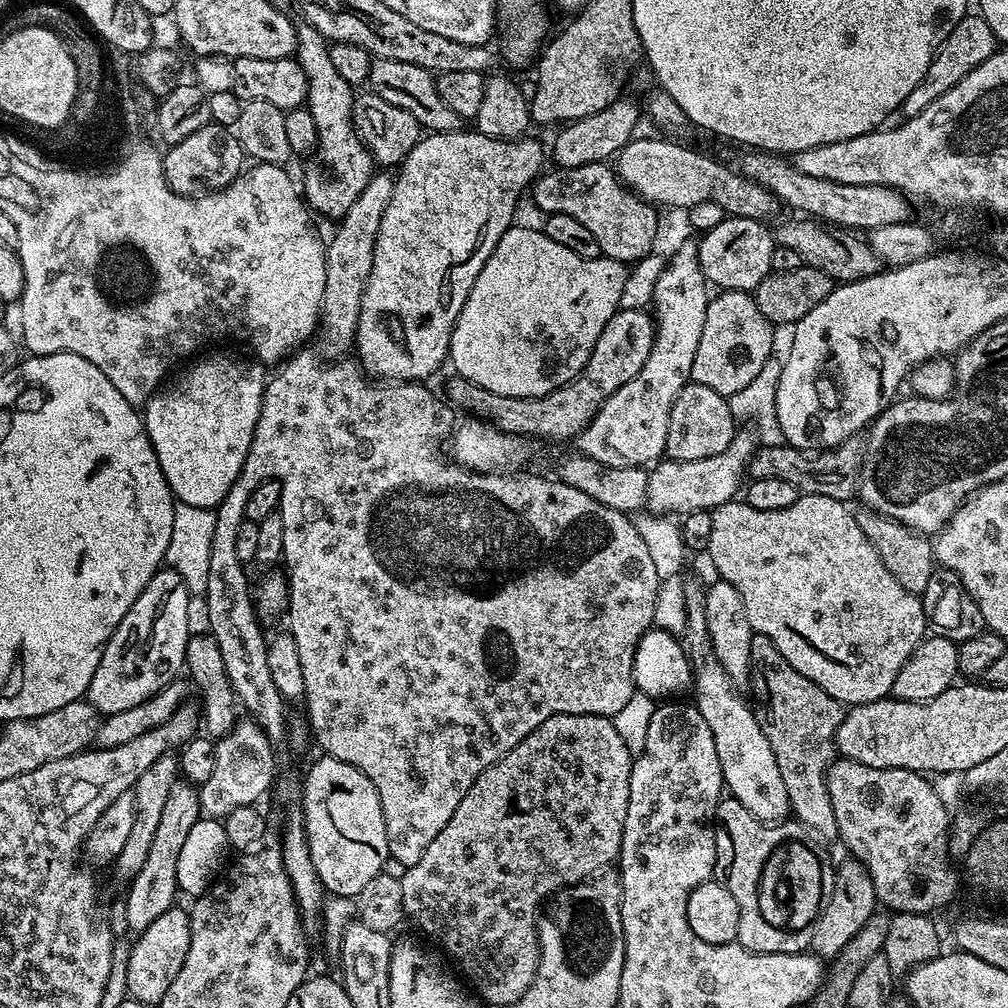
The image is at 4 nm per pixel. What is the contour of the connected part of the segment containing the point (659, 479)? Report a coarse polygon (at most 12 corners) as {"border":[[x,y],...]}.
{"border":[[740,430],[720,456],[661,459],[647,511],[683,514],[733,499],[757,447]]}

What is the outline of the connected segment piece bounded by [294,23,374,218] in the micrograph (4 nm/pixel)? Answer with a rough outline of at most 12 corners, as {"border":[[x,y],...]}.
{"border":[[296,29],[320,164],[302,180],[311,211],[341,218],[374,175],[352,124],[354,88],[329,41]]}

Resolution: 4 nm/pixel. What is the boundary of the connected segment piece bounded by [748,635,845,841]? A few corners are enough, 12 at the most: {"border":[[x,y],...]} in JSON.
{"border":[[753,635],[758,726],[791,815],[825,841],[845,709]]}

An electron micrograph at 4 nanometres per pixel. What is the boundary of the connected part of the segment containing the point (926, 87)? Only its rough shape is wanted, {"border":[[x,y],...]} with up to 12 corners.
{"border":[[979,14],[963,16],[902,105],[917,116],[993,56]]}

